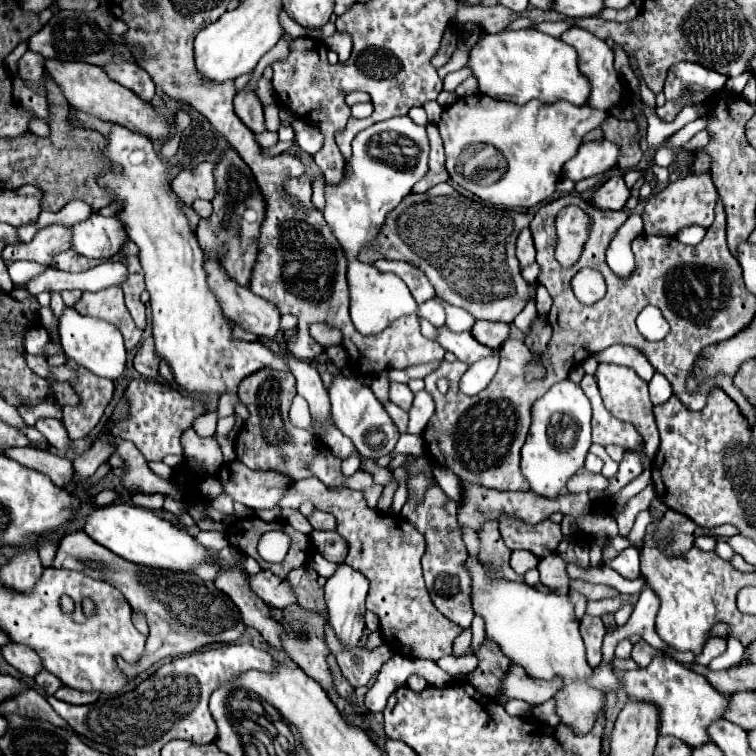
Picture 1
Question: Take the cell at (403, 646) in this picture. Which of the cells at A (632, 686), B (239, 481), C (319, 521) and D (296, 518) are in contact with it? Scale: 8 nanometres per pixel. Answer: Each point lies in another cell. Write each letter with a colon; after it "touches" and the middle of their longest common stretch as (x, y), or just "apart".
A: apart
B: touches (286, 493)
C: touches (329, 513)
D: touches (290, 507)

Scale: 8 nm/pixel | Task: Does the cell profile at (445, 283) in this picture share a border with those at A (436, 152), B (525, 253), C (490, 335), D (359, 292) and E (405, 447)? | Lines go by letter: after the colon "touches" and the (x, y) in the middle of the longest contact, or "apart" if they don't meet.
A: touches (430, 187)
B: touches (514, 250)
C: touches (493, 320)
D: touches (364, 261)
E: apart

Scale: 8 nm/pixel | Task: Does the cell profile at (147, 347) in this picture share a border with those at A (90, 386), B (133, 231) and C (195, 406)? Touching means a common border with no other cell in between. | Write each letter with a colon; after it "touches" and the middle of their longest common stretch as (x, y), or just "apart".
A: apart
B: touches (155, 348)
C: touches (147, 378)

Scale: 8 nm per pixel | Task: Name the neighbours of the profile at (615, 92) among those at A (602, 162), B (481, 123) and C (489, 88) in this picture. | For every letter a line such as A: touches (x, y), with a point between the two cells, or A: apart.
A: apart
B: touches (596, 108)
C: touches (578, 65)

